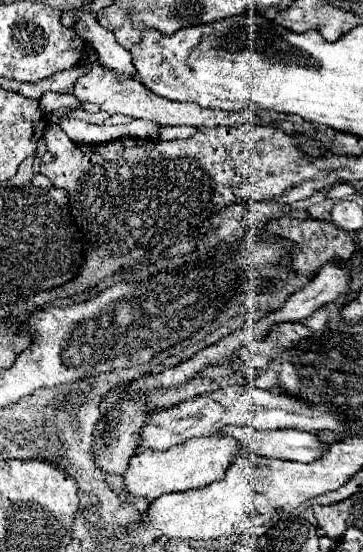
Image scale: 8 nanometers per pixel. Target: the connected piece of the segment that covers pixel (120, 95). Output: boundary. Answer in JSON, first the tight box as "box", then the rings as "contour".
{"box":[69,48,261,126],"contour":[[[87,48],[79,60],[79,66],[89,66],[89,72],[83,74],[75,84],[73,90],[69,92],[71,96],[75,96],[81,104],[97,104],[101,110],[105,110],[107,114],[123,114],[129,118],[137,118],[137,120],[149,120],[149,122],[157,122],[163,126],[177,126],[177,124],[185,124],[185,126],[239,126],[239,124],[247,124],[247,122],[261,122],[255,114],[249,112],[223,112],[223,110],[211,110],[211,108],[201,108],[199,104],[191,104],[191,102],[175,102],[175,100],[167,100],[163,96],[153,94],[145,84],[141,84],[139,76],[131,76],[127,80],[119,80],[117,74],[109,68],[103,68],[99,64],[99,54],[95,54],[95,50]]]}

